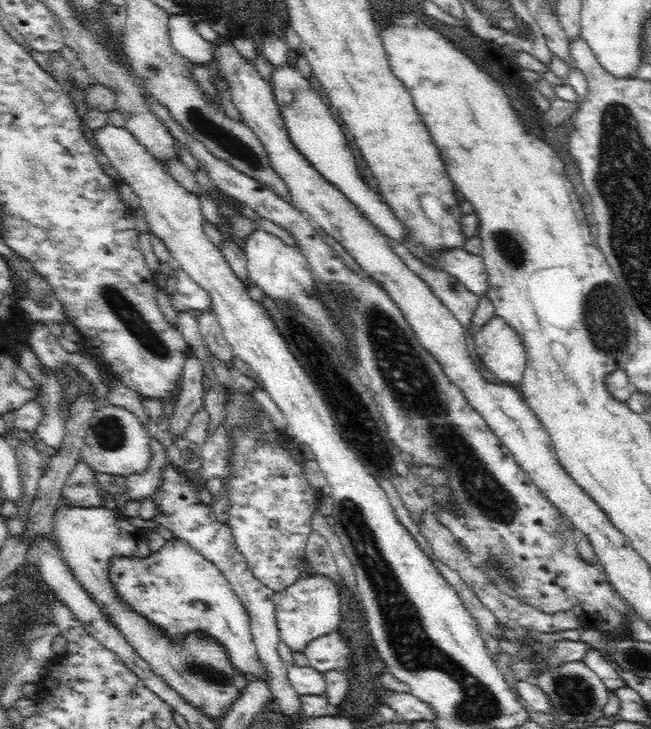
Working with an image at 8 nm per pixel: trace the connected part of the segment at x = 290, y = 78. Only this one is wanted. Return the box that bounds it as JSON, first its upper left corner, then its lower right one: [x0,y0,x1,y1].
[272,66,408,242]

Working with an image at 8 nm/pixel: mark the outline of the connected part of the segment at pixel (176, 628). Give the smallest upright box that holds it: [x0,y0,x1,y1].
[108,535,269,682]

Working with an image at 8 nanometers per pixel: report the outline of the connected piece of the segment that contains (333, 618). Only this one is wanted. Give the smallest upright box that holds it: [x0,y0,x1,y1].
[273,576,342,652]

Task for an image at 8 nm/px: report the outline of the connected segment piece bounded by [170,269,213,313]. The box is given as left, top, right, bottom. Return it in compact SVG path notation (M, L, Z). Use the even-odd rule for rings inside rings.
M177 269L180 278L176 280L176 292L170 296L176 310L188 312L188 310L210 311L213 304L210 295L190 275L182 269Z

